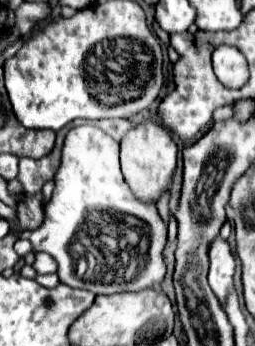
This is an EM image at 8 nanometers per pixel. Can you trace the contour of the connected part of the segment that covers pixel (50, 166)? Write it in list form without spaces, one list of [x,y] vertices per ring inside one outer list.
[[[75,121],[71,125],[67,125],[65,129],[61,129],[57,133],[57,141],[55,141],[55,147],[49,155],[41,157],[41,159],[29,159],[29,157],[23,157],[19,159],[19,175],[17,175],[17,181],[23,185],[23,195],[25,197],[33,197],[35,193],[41,191],[41,187],[53,179],[57,167],[59,167],[59,161],[61,161],[61,147],[63,147],[63,139],[67,135],[67,129],[73,127],[73,125],[81,125],[81,123],[89,123],[89,121]]]

